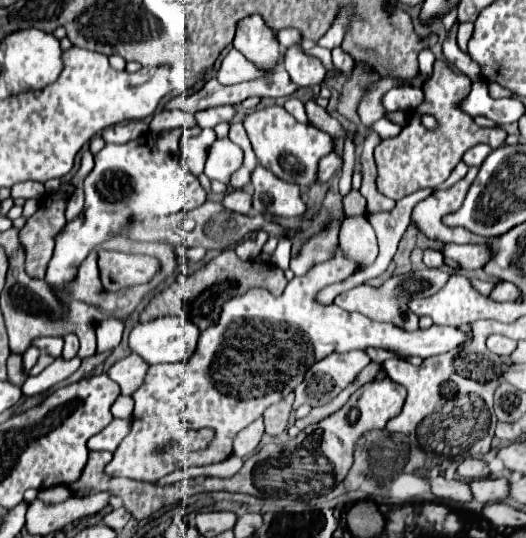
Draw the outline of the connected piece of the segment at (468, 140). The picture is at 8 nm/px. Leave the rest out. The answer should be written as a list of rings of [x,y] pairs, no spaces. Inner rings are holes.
[[[442,60],[434,62],[434,72],[432,76],[422,84],[424,92],[424,102],[408,114],[408,122],[402,128],[402,132],[396,138],[382,140],[376,150],[374,158],[378,164],[378,190],[392,198],[400,200],[410,192],[416,192],[420,188],[434,188],[442,184],[452,168],[462,160],[462,154],[476,146],[476,144],[488,144],[490,148],[498,148],[506,140],[506,132],[500,126],[494,128],[480,128],[470,114],[466,114],[460,108],[460,102],[468,96],[470,92],[470,78],[452,66],[448,66]],[[422,114],[430,114],[436,118],[438,126],[434,130],[428,130],[420,118]]]

